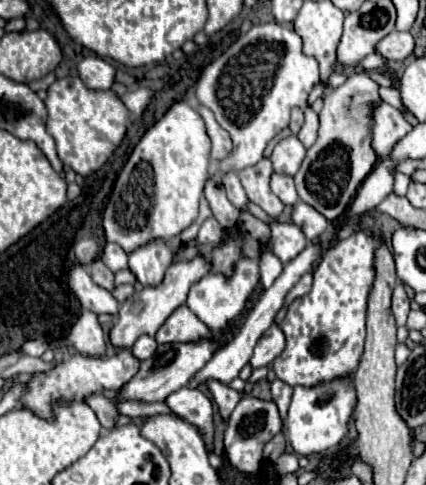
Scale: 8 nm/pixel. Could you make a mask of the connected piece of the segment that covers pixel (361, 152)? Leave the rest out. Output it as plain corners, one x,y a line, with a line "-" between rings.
362,73
348,75
348,81
342,87
324,97
318,141
308,149
294,183
300,199
322,213
330,223
338,221
338,217
346,213
354,193
378,161
374,149
370,147
370,111
378,103
378,85

